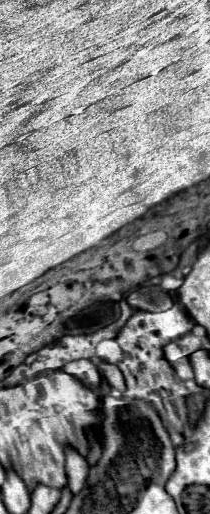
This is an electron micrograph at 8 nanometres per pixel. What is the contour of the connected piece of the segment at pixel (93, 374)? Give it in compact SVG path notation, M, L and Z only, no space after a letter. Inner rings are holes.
M77 359L77 361L69 361L65 367L63 367L65 373L73 375L75 379L79 379L81 383L85 383L87 387L99 387L99 371L97 367L89 361L89 359Z

